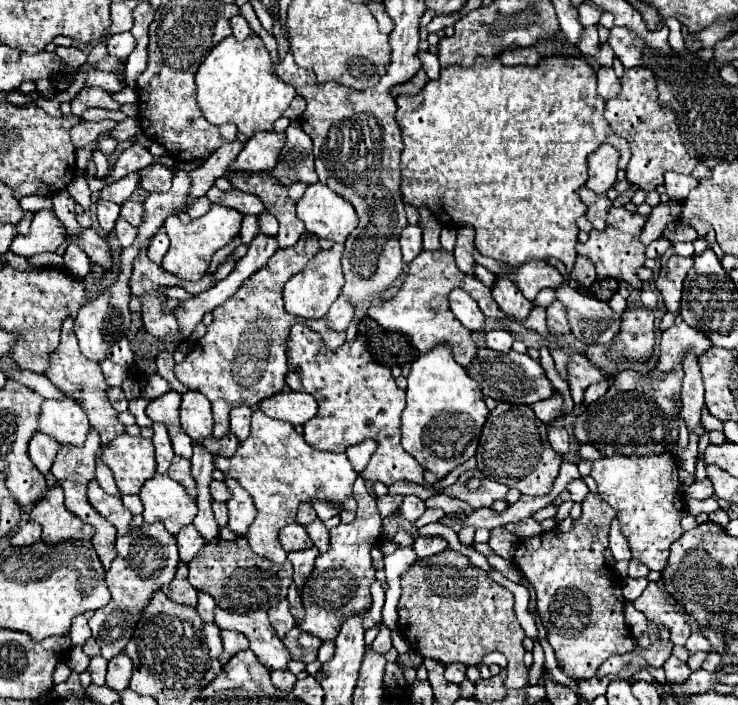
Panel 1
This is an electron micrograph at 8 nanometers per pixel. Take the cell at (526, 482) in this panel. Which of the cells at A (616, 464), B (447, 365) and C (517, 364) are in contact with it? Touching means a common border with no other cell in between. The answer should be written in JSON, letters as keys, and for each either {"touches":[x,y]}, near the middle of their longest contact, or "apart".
{"A":"apart","B":{"touches":[480,432]},"C":{"touches":[512,402]}}

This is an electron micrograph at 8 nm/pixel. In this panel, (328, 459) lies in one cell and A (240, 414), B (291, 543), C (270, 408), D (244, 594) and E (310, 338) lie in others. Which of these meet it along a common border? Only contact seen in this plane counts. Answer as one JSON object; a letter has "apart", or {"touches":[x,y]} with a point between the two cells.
{"A":{"touches":[249,428]},"B":{"touches":[278,537]},"C":{"touches":[275,417]},"D":{"touches":[261,555]},"E":{"touches":[320,449]}}

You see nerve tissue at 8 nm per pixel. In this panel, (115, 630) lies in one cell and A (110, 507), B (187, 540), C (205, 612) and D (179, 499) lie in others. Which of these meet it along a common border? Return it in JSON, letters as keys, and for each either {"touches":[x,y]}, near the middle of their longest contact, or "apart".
{"A":{"touches":[125,533]},"B":{"touches":[177,548]},"C":"apart","D":{"touches":[164,526]}}

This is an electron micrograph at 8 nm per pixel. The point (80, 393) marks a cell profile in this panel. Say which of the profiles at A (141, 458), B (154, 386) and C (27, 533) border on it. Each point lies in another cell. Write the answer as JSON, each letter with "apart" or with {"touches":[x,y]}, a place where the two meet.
{"A":{"touches":[113,439]},"B":"apart","C":"apart"}

